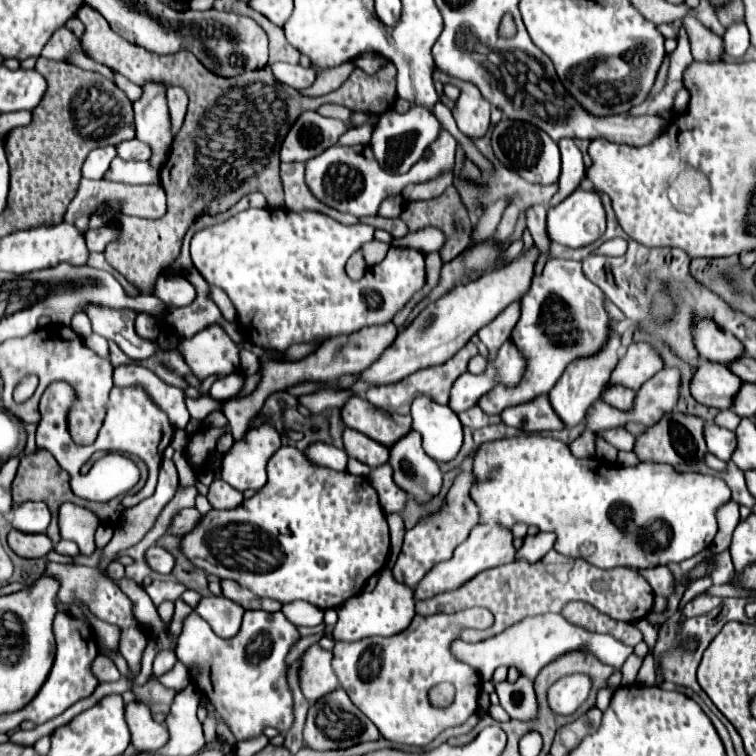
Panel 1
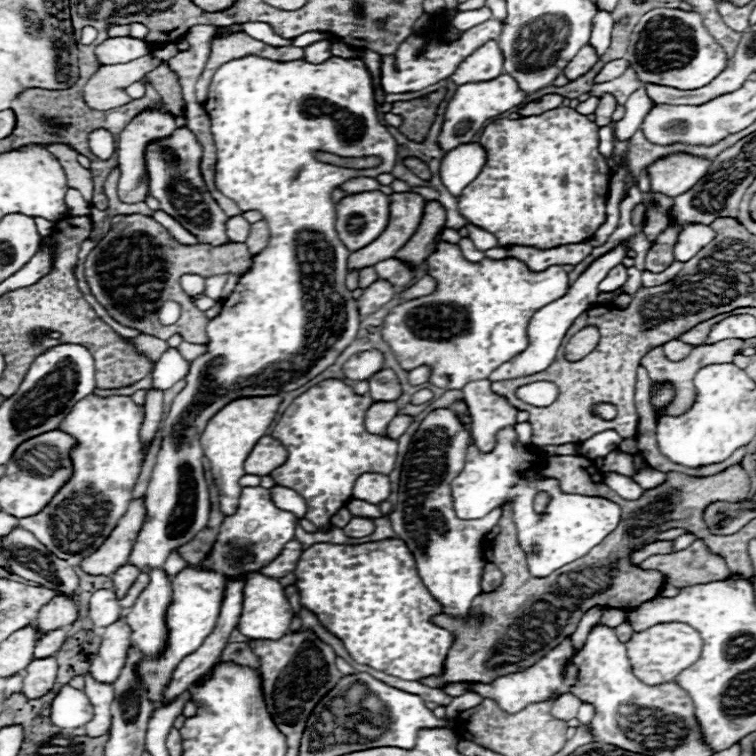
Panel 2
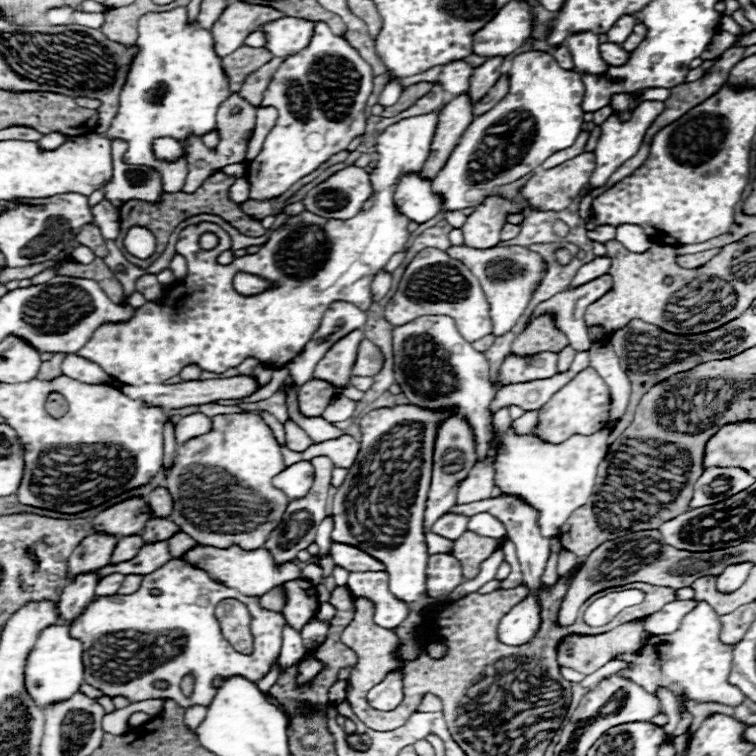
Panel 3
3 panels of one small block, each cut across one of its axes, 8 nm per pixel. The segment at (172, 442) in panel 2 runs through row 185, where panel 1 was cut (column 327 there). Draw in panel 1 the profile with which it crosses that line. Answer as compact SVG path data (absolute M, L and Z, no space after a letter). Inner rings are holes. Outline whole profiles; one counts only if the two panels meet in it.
M252 208L196 232L190 242L190 254L194 266L204 276L204 280L210 286L224 290L232 300L236 308L236 324L244 338L258 348L286 354L286 348L294 344L328 342L328 338L344 336L366 326L392 322L392 318L410 302L410 298L424 288L424 254L414 248L390 246L386 258L380 264L368 268L362 280L354 282L346 276L344 264L364 242L372 240L372 234L372 226L344 226L320 212L296 214L282 208Z

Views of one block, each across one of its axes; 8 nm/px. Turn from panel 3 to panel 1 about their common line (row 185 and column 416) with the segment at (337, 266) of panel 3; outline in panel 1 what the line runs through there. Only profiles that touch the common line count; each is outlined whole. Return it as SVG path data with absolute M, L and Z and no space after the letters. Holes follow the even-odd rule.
M468 342L452 360L448 360L446 364L440 364L440 366L430 366L426 370L418 370L414 374L410 374L408 378L402 378L400 382L394 382L394 384L384 384L384 386L378 386L378 388L372 388L364 394L364 398L368 402L372 402L374 406L378 406L380 410L388 412L388 414L410 414L410 404L416 396L430 396L432 400L436 400L438 404L448 404L448 398L450 398L450 390L452 390L452 382L456 382L456 378L460 374L466 372L466 364L472 356L476 356L478 350L472 342Z

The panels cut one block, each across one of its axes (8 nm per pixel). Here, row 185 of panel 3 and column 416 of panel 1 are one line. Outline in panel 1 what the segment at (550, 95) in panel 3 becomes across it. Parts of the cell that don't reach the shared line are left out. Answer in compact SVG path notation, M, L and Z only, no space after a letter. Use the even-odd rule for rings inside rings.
M412 432L390 448L388 464L394 470L394 482L410 494L420 506L426 506L442 490L442 470L424 448L420 434Z

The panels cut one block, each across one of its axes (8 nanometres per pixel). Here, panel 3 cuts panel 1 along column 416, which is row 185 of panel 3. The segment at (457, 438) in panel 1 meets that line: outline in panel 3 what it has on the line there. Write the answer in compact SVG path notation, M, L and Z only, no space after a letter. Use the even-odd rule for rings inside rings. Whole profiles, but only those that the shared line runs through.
M420 174L404 176L394 194L396 208L418 224L434 218L442 210L442 198L432 192L432 180L420 178Z

